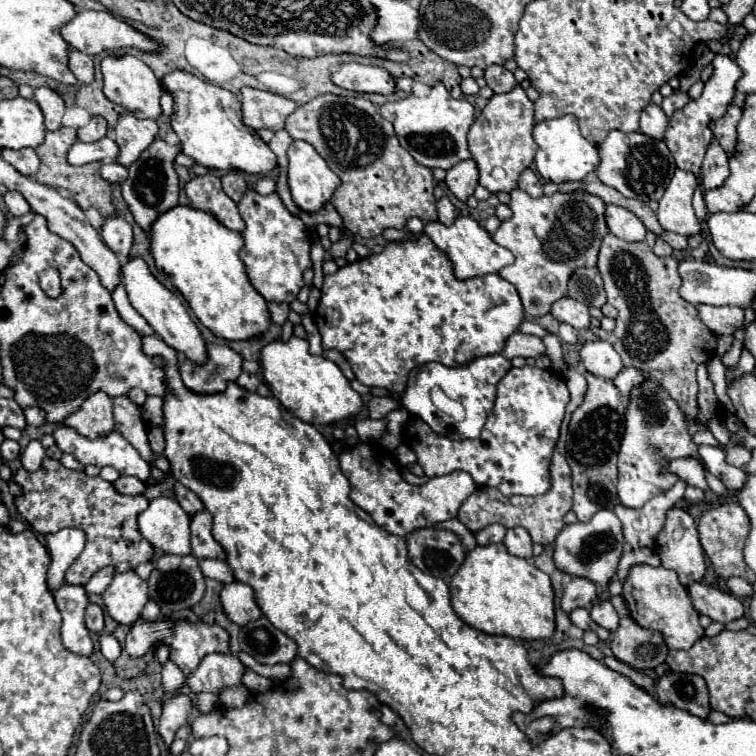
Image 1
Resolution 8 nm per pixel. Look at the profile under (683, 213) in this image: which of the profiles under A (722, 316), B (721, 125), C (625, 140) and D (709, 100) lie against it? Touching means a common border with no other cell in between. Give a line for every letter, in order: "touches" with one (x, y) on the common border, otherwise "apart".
A: apart
B: apart
C: touches (666, 186)
D: touches (688, 170)

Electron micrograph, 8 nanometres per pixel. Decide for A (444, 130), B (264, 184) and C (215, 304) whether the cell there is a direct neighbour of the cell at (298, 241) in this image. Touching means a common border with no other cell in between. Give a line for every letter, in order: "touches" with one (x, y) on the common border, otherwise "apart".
A: apart
B: touches (263, 194)
C: touches (246, 271)

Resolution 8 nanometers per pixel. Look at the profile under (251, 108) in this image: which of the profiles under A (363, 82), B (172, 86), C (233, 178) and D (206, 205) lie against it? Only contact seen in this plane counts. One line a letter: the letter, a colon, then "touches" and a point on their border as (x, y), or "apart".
A: apart
B: touches (241, 116)
C: apart
D: apart

